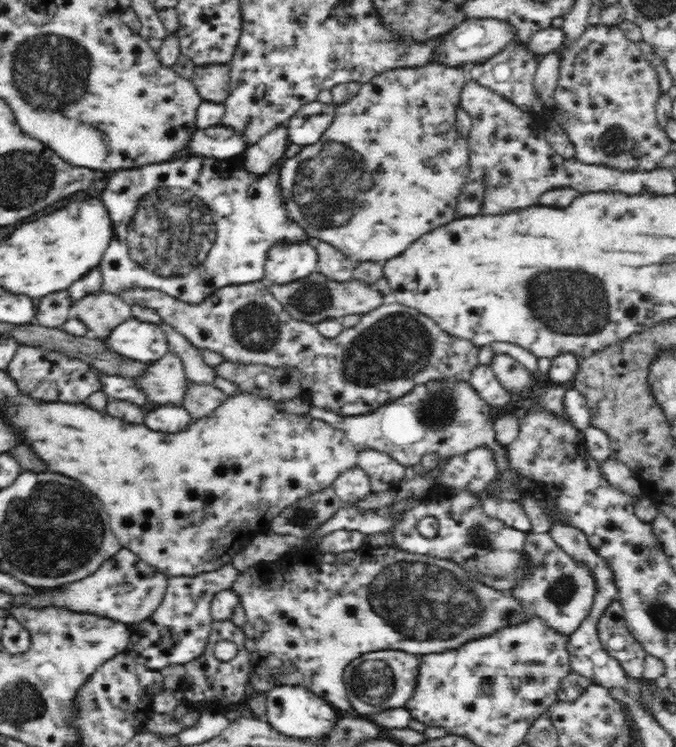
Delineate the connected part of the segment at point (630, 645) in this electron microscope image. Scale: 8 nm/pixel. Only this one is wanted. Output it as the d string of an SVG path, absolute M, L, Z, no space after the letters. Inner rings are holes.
M618 600L607 606L598 624L600 641L608 654L620 661L626 675L640 678L647 652L642 643L630 633L623 612Z

